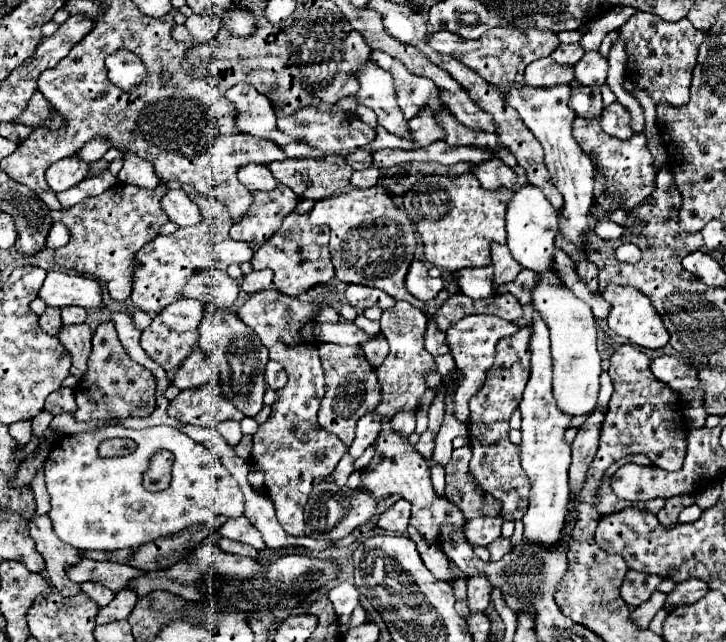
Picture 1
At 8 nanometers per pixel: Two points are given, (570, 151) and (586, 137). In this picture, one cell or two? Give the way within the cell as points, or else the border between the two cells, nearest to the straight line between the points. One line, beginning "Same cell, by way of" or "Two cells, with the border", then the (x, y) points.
Two cells, with the border (577, 117), (572, 124), (572, 136), (580, 145), (580, 148), (588, 154), (595, 168), (593, 173), (595, 182), (593, 204), (589, 211)

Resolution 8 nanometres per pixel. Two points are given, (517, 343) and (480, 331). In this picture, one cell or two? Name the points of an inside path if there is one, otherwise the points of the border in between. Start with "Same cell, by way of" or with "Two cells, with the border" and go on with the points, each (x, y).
Two cells, with the border (480, 389), (480, 386), (486, 379), (486, 372), (491, 368), (492, 359), (495, 357), (496, 344), (501, 339), (519, 332), (521, 328)

